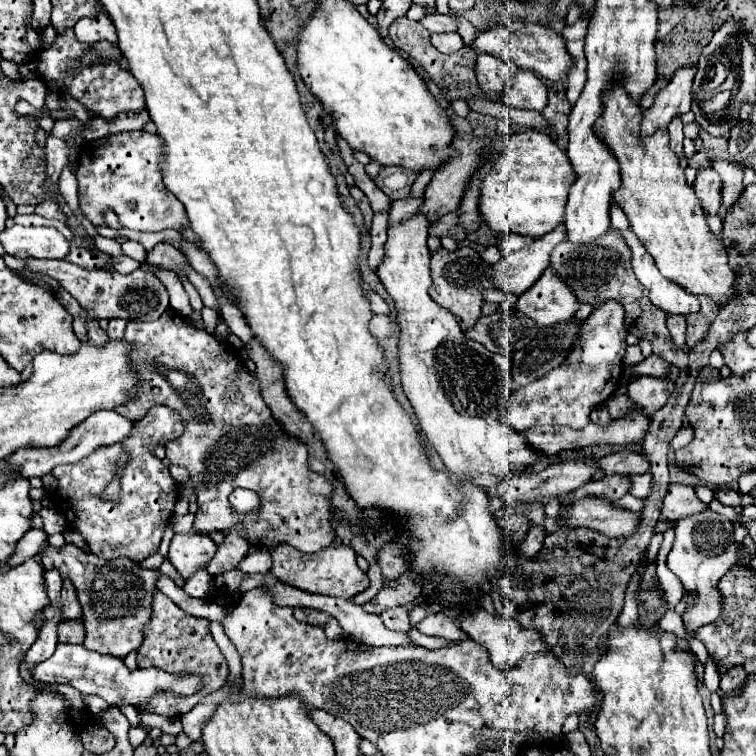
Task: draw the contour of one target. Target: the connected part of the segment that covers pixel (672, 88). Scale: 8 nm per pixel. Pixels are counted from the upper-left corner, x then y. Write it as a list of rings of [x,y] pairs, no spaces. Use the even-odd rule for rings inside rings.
[[[697,64],[681,66],[675,70],[667,86],[655,96],[653,106],[643,112],[645,116],[641,124],[641,136],[649,136],[657,128],[667,126],[675,114],[685,114],[691,110],[691,84],[695,72]]]

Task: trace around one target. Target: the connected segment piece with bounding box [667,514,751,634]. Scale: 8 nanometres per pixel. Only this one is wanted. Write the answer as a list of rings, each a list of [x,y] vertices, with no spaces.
[[[699,514],[699,516],[681,518],[675,522],[675,542],[667,556],[667,566],[675,576],[679,576],[679,580],[685,586],[685,592],[699,594],[697,604],[683,614],[683,622],[685,622],[685,628],[689,634],[693,630],[697,630],[699,626],[705,626],[705,624],[717,620],[717,616],[721,612],[721,594],[717,592],[717,582],[731,566],[735,566],[739,562],[739,558],[745,562],[751,562],[749,552],[745,548],[739,550],[735,546],[733,526],[729,520],[725,520],[725,518],[705,520],[705,516]]]

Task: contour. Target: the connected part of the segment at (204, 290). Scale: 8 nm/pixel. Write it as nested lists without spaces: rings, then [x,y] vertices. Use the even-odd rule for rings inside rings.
[[[191,270],[189,272],[189,276],[191,276],[191,284],[197,288],[197,292],[199,292],[199,296],[201,296],[201,300],[203,300],[203,304],[205,306],[213,306],[213,308],[219,308],[219,304],[217,304],[217,298],[215,298],[215,294],[213,294],[213,290],[211,290],[211,286],[195,272],[195,270]]]

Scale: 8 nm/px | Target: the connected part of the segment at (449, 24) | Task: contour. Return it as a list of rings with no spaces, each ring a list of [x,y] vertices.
[[[431,12],[431,14],[425,14],[419,24],[423,28],[427,28],[429,32],[455,32],[457,30],[457,24],[451,16],[445,16],[445,14],[439,14],[439,12]]]

